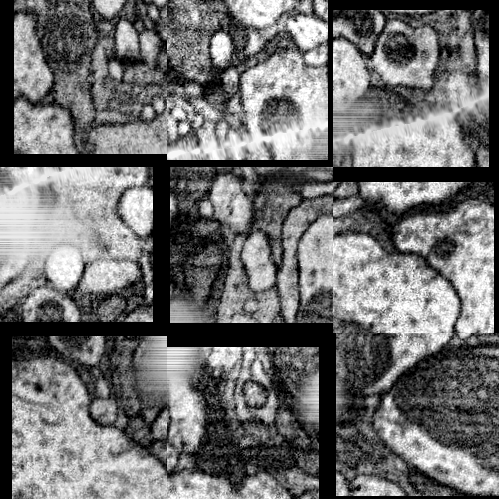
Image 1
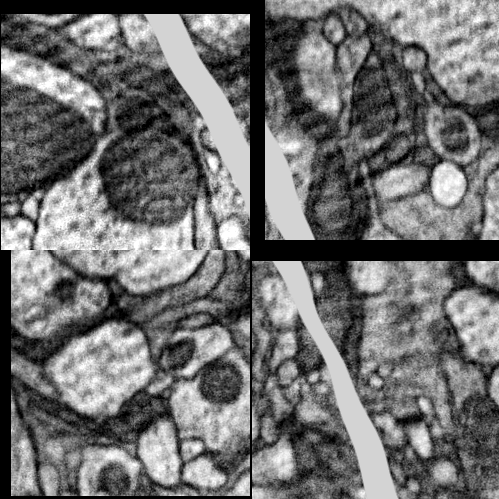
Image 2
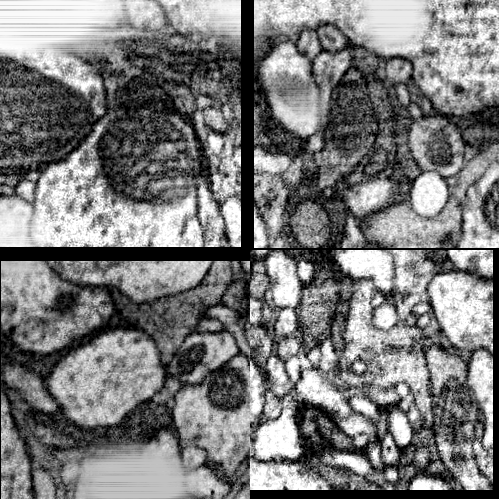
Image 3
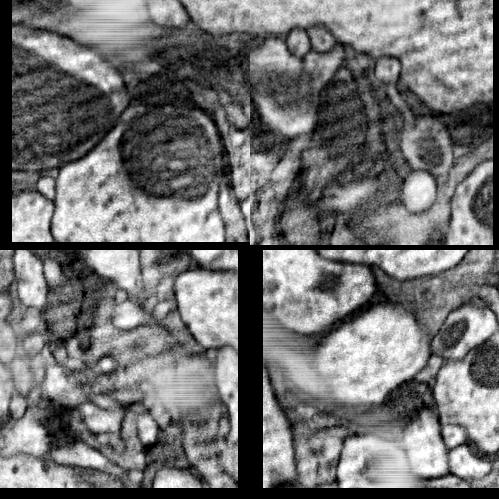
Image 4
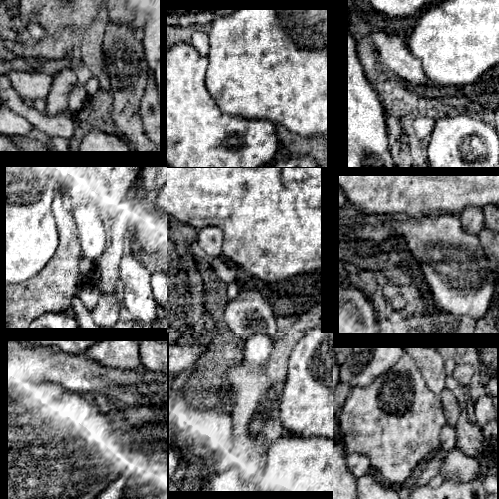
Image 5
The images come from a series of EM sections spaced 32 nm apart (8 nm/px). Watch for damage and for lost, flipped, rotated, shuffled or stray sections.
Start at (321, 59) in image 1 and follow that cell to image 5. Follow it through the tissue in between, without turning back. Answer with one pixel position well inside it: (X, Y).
(358, 466)

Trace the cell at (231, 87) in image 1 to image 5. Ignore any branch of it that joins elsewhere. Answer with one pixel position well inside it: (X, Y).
(448, 437)

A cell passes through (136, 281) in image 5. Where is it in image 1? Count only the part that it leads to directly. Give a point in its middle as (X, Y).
(233, 207)

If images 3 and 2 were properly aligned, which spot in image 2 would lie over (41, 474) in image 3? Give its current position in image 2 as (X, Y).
(46, 461)

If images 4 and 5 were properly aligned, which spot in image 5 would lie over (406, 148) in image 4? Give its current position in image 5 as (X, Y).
(229, 318)

